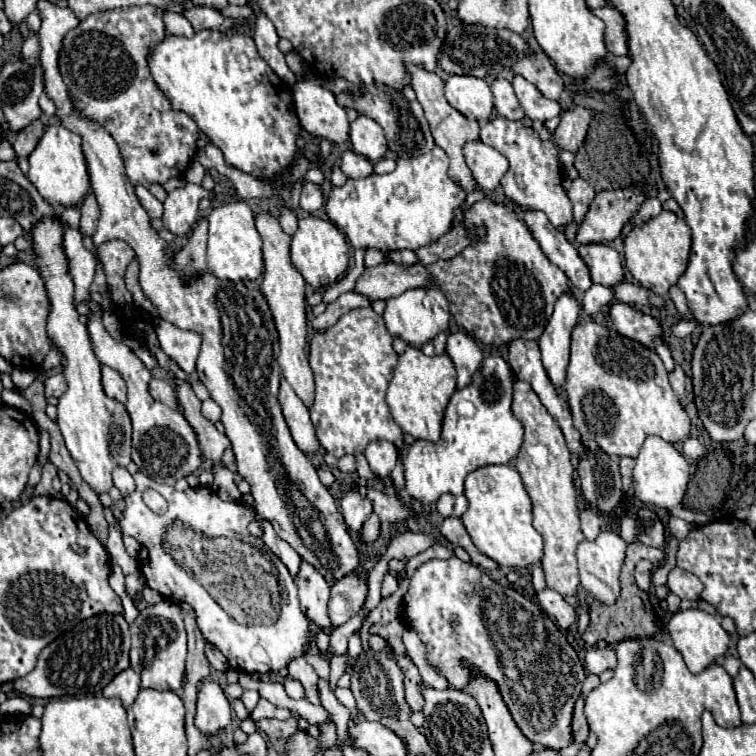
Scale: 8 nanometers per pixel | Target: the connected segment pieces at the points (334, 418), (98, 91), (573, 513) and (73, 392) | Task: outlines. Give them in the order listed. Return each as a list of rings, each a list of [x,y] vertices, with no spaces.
[[[372,307],[354,309],[340,317],[325,333],[315,333],[309,347],[309,363],[317,385],[315,403],[309,413],[321,447],[335,457],[347,453],[361,455],[371,441],[383,439],[391,441],[401,457],[405,451],[403,431],[393,421],[385,403],[385,391],[397,363],[397,353],[383,317]]]
[[[129,7],[129,9],[109,9],[89,15],[75,29],[71,29],[63,39],[63,49],[59,53],[59,69],[63,75],[69,93],[85,115],[99,121],[119,143],[127,177],[133,185],[151,187],[153,183],[167,183],[171,177],[181,177],[195,151],[199,139],[199,127],[185,113],[173,111],[171,103],[157,89],[151,73],[149,73],[149,51],[155,43],[163,41],[167,35],[163,13],[157,7]]]
[[[515,379],[513,383],[513,415],[523,423],[525,437],[521,451],[517,455],[517,471],[533,503],[533,527],[541,533],[545,541],[545,555],[541,559],[547,587],[561,593],[563,597],[575,595],[579,587],[575,549],[585,539],[581,533],[577,493],[573,485],[575,467],[571,463],[571,453],[565,445],[565,437],[557,421],[543,407],[529,383]]]
[[[41,219],[31,231],[31,247],[35,251],[35,263],[39,267],[41,277],[45,279],[45,287],[51,301],[51,313],[47,319],[47,333],[53,343],[63,353],[67,391],[59,397],[57,403],[57,425],[63,433],[67,451],[75,461],[83,481],[97,493],[109,493],[113,487],[111,473],[119,465],[131,463],[131,419],[125,405],[109,399],[101,387],[101,369],[99,361],[93,353],[93,345],[87,333],[87,325],[79,323],[77,309],[73,305],[73,281],[67,271],[67,259],[61,249],[61,223],[53,219]]]

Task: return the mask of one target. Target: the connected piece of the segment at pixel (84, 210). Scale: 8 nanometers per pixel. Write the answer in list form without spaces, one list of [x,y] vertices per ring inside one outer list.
[[[89,191],[89,195],[85,197],[83,205],[79,207],[81,209],[81,225],[79,225],[79,231],[87,237],[91,237],[95,233],[95,227],[97,227],[97,219],[99,219],[99,205],[97,205],[97,199],[95,195]]]

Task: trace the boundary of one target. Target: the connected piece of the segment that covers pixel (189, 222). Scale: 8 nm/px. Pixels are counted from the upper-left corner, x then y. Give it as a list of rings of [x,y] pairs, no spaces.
[[[187,183],[185,187],[181,189],[175,189],[167,195],[167,199],[163,201],[163,225],[165,229],[169,229],[175,237],[187,237],[193,229],[193,225],[197,223],[197,217],[199,217],[199,199],[211,199],[211,201],[217,201],[219,203],[225,203],[225,201],[231,201],[233,197],[231,195],[225,195],[225,193],[215,193],[215,191],[207,191],[199,185],[193,185],[193,183]]]

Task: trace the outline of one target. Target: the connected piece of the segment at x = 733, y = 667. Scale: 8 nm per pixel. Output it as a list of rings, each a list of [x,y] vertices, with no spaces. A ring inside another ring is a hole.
[[[725,656],[720,660],[720,664],[731,677],[735,677],[742,666],[740,659],[734,656]]]

